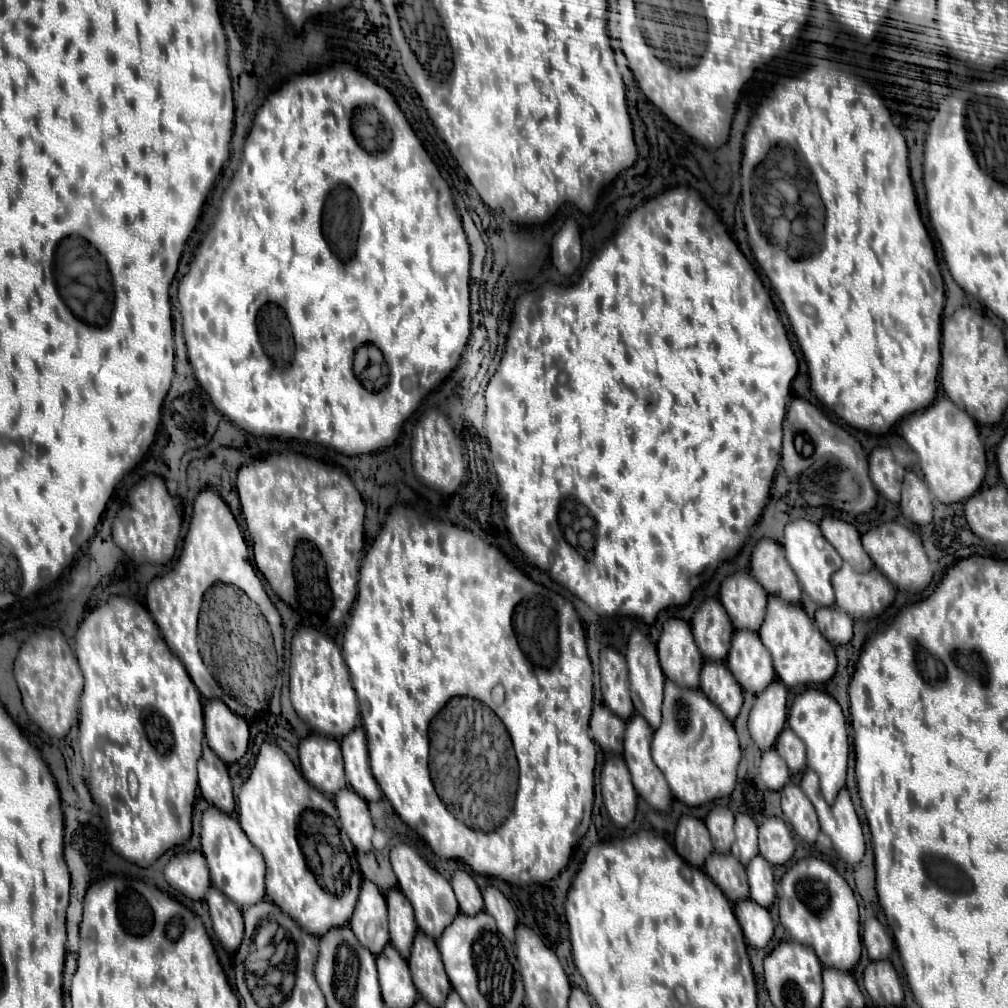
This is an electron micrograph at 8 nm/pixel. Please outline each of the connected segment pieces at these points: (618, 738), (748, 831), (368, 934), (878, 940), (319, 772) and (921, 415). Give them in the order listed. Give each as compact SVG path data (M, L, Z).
M594 704L594 712L590 718L590 734L602 746L604 752L622 752L626 720L610 712L604 704Z
M736 814L736 840L732 844L732 854L746 866L752 856L758 854L758 826L750 814Z
M362 880L362 890L354 914L350 918L350 928L356 938L372 950L372 954L382 952L388 944L388 916L386 916L386 898L372 880Z
M868 918L864 922L864 934L862 934L864 946L868 950L870 960L880 960L880 958L888 958L892 952L892 940L886 934L884 926L876 920L876 918Z
M310 734L300 742L300 768L304 778L320 792L334 796L346 786L340 744L332 736Z
M938 394L932 406L906 416L900 424L900 432L908 446L918 454L924 480L940 502L954 504L966 500L982 486L986 476L986 452L980 440L978 424L948 396Z

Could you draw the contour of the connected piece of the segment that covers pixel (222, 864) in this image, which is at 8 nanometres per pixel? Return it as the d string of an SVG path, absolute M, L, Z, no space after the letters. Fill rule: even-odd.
M208 806L202 814L202 852L210 868L212 886L220 888L238 908L246 908L256 904L264 896L264 874L266 862L262 852L248 840L246 832L240 828L240 822L232 816L222 812L216 806Z

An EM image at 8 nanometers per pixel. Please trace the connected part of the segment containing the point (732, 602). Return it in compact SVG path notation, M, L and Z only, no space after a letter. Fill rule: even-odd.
M734 572L722 580L720 602L736 630L760 630L766 614L766 598L768 594L762 584L750 572Z

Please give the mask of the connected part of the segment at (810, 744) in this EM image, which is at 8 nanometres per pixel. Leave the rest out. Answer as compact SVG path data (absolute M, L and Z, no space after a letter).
M806 690L794 700L788 716L788 726L806 744L808 768L812 768L818 774L822 794L830 804L836 798L836 792L846 782L846 764L848 764L848 730L840 704L824 692Z

